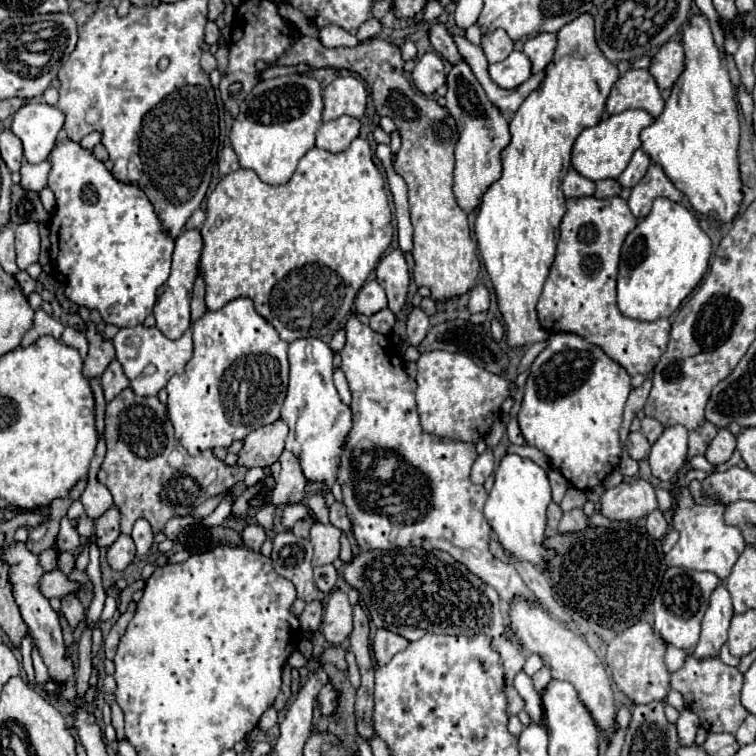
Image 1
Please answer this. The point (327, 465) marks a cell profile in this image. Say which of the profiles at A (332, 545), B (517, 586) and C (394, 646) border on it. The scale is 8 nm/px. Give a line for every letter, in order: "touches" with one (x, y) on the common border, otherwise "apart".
A: apart
B: touches (344, 443)
C: apart

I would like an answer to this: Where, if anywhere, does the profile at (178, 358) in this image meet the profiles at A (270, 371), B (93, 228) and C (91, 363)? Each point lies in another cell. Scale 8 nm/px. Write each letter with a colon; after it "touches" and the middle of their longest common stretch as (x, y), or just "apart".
A: touches (186, 363)
B: touches (131, 326)
C: touches (113, 347)

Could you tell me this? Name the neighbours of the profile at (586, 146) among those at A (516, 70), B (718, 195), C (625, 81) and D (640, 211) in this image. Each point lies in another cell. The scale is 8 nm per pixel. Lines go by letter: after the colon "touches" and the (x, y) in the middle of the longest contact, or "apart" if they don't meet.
A: apart
B: touches (642, 129)
C: touches (636, 108)
D: apart

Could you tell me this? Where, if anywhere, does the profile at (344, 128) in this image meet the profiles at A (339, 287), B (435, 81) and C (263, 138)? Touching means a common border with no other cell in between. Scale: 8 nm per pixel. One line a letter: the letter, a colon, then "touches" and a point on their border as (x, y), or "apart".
A: touches (338, 151)
B: apart
C: touches (316, 133)

